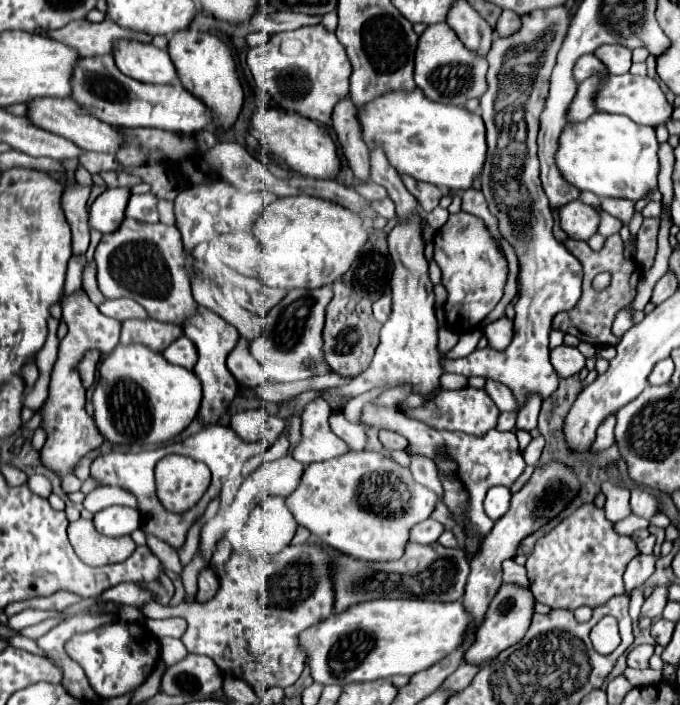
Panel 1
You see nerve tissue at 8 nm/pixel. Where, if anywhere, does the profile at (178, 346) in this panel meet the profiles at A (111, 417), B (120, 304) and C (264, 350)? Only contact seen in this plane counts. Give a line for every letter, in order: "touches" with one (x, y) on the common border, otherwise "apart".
A: touches (175, 363)
B: apart
C: apart

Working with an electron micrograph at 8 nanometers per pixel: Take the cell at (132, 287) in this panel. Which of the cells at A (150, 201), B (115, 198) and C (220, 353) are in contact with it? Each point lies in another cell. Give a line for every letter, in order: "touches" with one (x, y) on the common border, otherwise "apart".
A: touches (141, 221)
B: touches (116, 229)
C: touches (189, 314)

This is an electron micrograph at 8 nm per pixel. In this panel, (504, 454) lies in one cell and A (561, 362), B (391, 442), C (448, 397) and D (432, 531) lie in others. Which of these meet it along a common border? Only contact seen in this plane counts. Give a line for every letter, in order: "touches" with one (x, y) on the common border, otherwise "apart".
A: apart
B: touches (397, 433)
C: touches (442, 429)
D: apart

